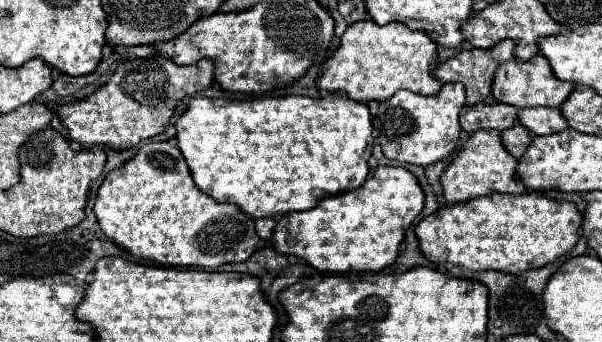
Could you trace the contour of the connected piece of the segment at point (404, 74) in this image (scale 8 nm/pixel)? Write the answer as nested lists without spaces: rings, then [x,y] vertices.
[[[371,19],[347,27],[339,49],[323,63],[317,85],[327,91],[345,91],[353,101],[385,101],[399,89],[419,95],[435,95],[441,83],[433,75],[437,63],[437,45],[423,31],[407,29],[403,23],[377,25]]]

